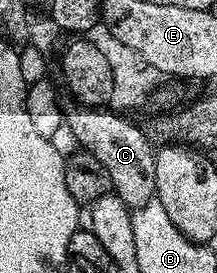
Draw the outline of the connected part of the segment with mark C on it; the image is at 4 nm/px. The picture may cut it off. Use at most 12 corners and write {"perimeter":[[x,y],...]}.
{"perimeter":[[72,106],[66,132],[110,174],[128,208],[156,195],[143,127],[107,107]]}

